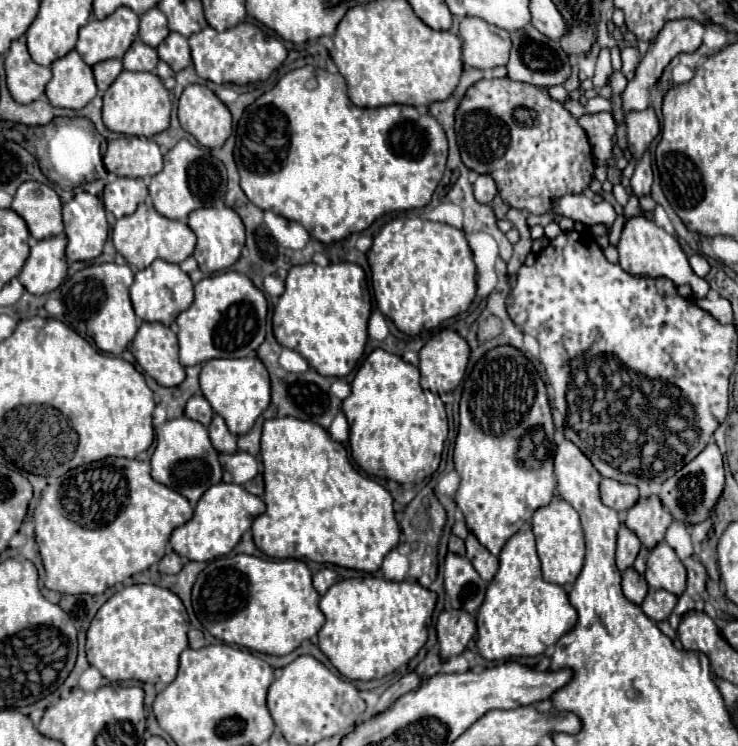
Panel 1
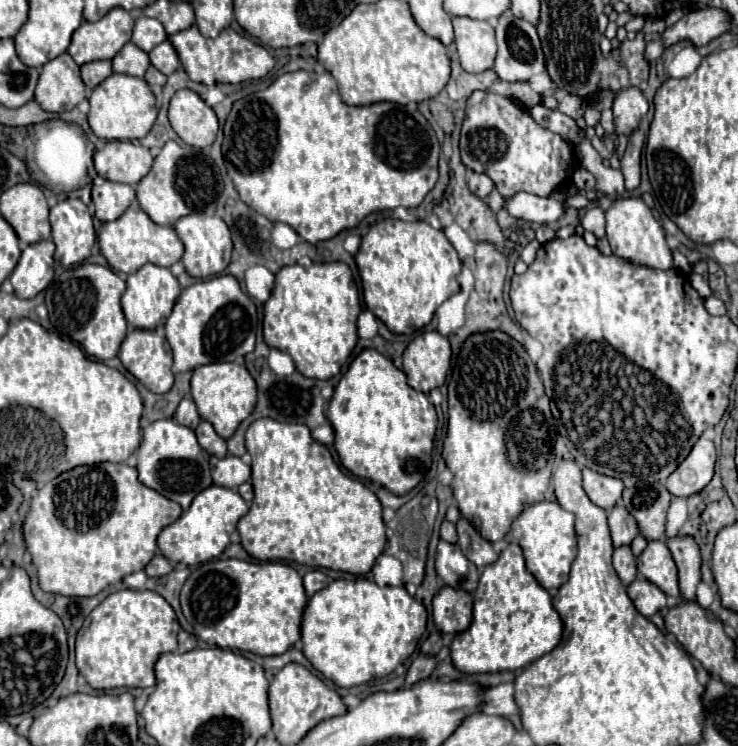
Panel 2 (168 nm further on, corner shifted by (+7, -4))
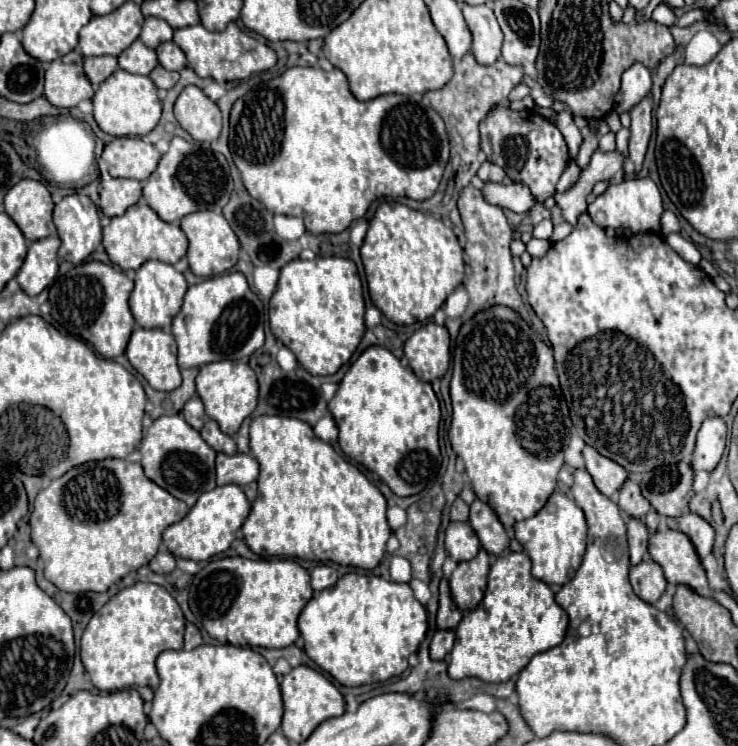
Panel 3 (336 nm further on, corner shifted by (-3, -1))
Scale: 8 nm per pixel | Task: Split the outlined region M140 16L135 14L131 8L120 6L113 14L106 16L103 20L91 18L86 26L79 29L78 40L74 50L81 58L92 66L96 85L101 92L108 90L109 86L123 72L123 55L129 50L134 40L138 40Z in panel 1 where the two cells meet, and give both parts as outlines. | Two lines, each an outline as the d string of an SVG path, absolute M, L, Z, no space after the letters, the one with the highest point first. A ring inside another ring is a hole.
M120 6L103 20L91 18L79 29L74 50L89 66L109 59L122 59L134 40L138 40L140 16Z
M109 59L104 62L98 62L95 66L92 66L92 70L97 88L101 92L105 92L115 82L119 74L122 74L122 59Z

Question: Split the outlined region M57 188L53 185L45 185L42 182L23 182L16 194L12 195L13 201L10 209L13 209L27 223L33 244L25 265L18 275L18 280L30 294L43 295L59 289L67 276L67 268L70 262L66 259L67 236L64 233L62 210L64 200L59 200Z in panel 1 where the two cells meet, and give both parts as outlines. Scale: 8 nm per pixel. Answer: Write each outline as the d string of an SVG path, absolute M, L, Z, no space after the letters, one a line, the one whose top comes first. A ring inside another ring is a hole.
M23 182L12 195L13 209L27 223L31 240L41 241L64 233L62 210L64 200L59 200L57 188L42 182Z
M65 233L31 244L29 256L18 275L27 292L43 295L64 284L70 263L66 259L67 244Z

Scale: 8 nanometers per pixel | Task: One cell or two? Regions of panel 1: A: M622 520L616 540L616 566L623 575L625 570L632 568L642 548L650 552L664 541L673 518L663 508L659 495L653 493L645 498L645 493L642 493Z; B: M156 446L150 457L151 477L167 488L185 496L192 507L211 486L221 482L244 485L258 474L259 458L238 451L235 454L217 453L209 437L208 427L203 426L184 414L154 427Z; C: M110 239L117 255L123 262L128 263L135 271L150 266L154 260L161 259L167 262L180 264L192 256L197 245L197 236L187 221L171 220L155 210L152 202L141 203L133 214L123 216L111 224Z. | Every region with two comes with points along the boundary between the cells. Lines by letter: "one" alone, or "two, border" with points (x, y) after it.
A: two, border (622, 524), (635, 535), (642, 547)
B: two, border (218, 453), (217, 459), (221, 467), (222, 481)
C: one

